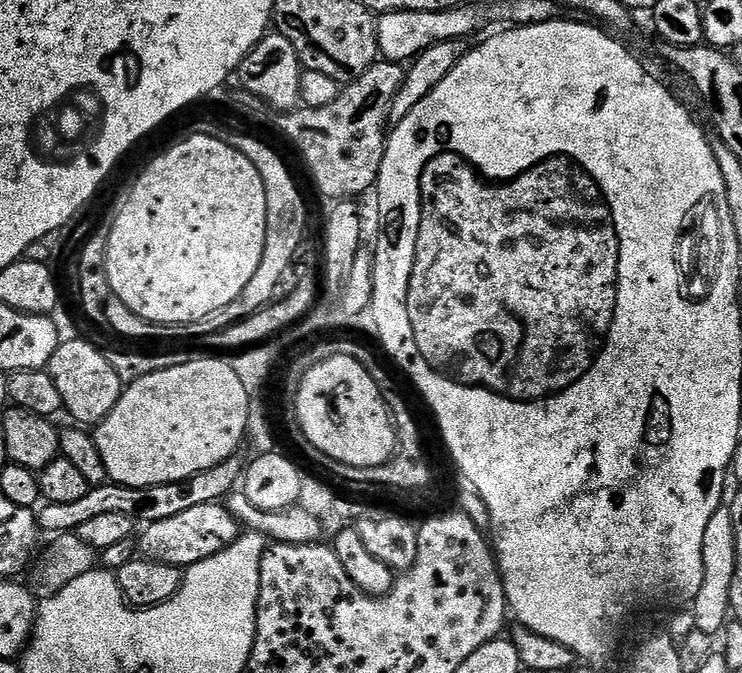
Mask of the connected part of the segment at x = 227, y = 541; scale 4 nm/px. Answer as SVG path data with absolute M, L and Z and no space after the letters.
M223 503L207 504L206 506L194 506L191 510L185 510L183 514L177 514L174 518L162 518L162 522L154 522L143 529L144 533L138 536L138 552L145 560L162 562L181 570L187 570L191 564L202 562L222 550L226 550L242 534L242 526L236 521Z

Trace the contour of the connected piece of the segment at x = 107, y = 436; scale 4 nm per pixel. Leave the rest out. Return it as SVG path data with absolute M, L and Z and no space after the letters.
M196 360L154 374L146 374L138 382L121 391L120 400L107 418L95 425L96 445L108 471L108 480L126 486L158 486L162 482L178 482L190 478L210 466L237 455L248 431L248 388L244 380L224 360Z

